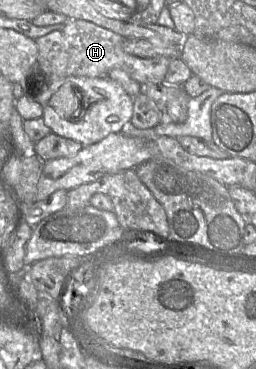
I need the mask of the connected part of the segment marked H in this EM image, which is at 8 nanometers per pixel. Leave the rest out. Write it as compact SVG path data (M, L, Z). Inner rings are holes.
M67 19L62 29L55 30L36 39L41 81L45 75L58 77L107 77L112 69L125 71L140 84L163 83L171 59L166 56L140 58L126 53L122 43L126 38L92 22Z

